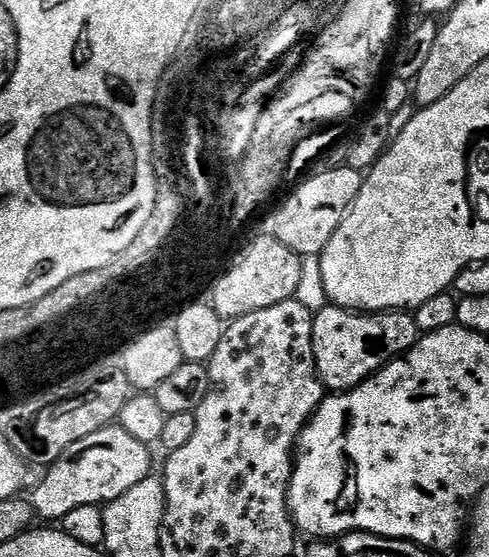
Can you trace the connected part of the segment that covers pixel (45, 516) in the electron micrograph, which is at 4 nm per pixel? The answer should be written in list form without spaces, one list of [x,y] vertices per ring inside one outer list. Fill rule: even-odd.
[[[117,424],[96,430],[96,434],[88,434],[88,438],[80,438],[80,442],[72,442],[72,446],[45,469],[46,477],[34,488],[35,517],[42,522],[60,522],[64,514],[76,510],[76,506],[112,503],[151,473],[150,452],[149,445],[136,440]]]

